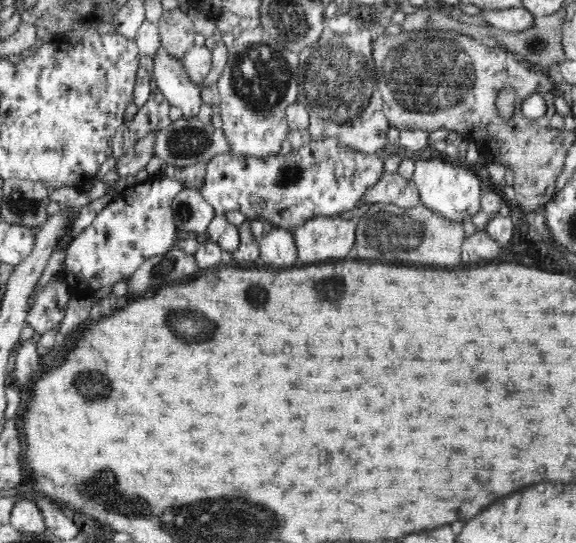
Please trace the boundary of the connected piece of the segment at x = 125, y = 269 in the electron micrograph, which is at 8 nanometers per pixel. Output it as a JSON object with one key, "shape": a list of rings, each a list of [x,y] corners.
{"shape":[[[161,176],[127,187],[107,203],[92,224],[75,237],[66,250],[63,280],[72,291],[83,289],[97,291],[101,288],[113,287],[120,280],[128,279],[148,258],[168,253],[179,240],[177,239],[177,225],[175,225],[174,215],[170,213],[170,207],[175,194],[182,188],[185,187],[180,180]]]}

